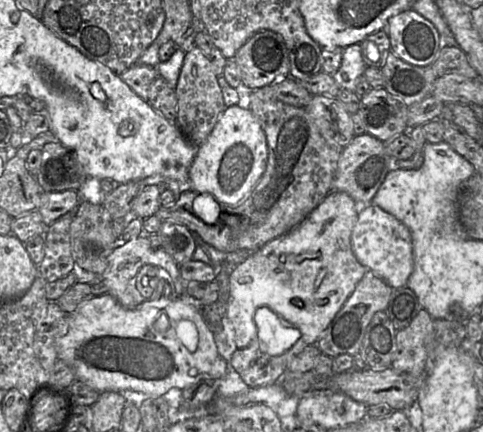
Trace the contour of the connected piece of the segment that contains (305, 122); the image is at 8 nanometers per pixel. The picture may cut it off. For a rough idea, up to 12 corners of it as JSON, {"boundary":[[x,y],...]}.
{"boundary":[[242,87],[265,132],[247,199],[205,223],[155,213],[223,252],[258,251],[331,192],[344,149],[304,107]]}

